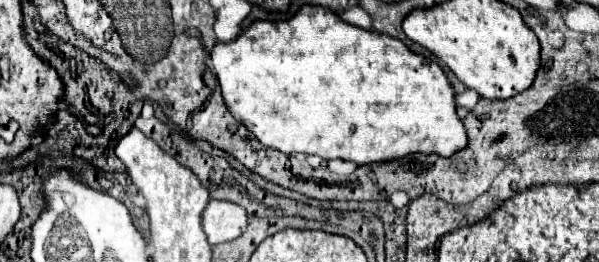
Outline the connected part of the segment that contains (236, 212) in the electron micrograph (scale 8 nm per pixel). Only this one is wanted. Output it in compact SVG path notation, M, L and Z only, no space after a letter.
M210 200L202 212L202 228L212 246L236 240L246 230L246 224L246 212L238 204L226 200Z

